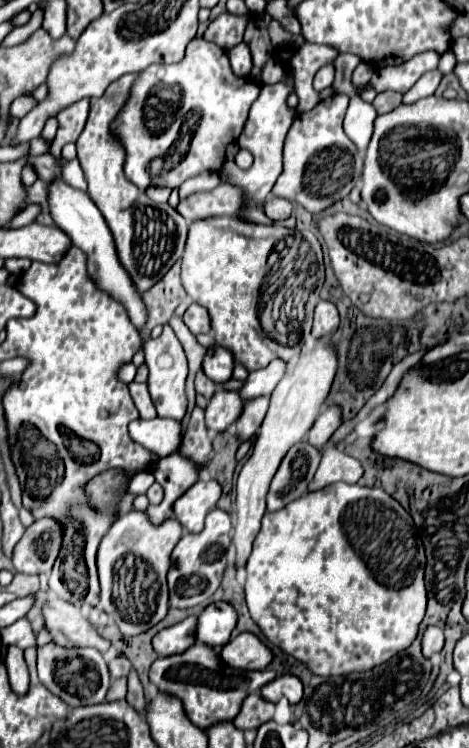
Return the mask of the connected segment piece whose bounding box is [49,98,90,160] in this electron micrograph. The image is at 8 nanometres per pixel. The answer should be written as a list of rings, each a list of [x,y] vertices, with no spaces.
[[[83,98],[79,102],[67,107],[67,110],[63,110],[57,120],[59,120],[59,130],[57,130],[57,136],[49,148],[49,154],[55,156],[57,160],[61,158],[61,148],[67,144],[67,142],[77,142],[79,134],[83,132],[85,128],[85,122],[87,122],[90,109],[90,99]]]

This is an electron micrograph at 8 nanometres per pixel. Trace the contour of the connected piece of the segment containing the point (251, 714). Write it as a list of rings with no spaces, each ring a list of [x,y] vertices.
[[[249,694],[243,700],[241,712],[237,714],[237,718],[233,720],[233,724],[239,730],[251,730],[251,728],[259,728],[261,724],[269,722],[273,718],[275,712],[275,704],[265,702],[259,694]]]

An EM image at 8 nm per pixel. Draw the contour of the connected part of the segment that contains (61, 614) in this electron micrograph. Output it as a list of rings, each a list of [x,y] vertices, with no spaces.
[[[49,598],[45,602],[43,620],[47,632],[51,634],[51,640],[57,646],[91,646],[99,652],[107,652],[111,646],[93,630],[91,622],[81,614],[79,608],[61,598]]]

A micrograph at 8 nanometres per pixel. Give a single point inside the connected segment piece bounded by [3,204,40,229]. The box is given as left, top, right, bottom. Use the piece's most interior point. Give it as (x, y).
(28, 215)

